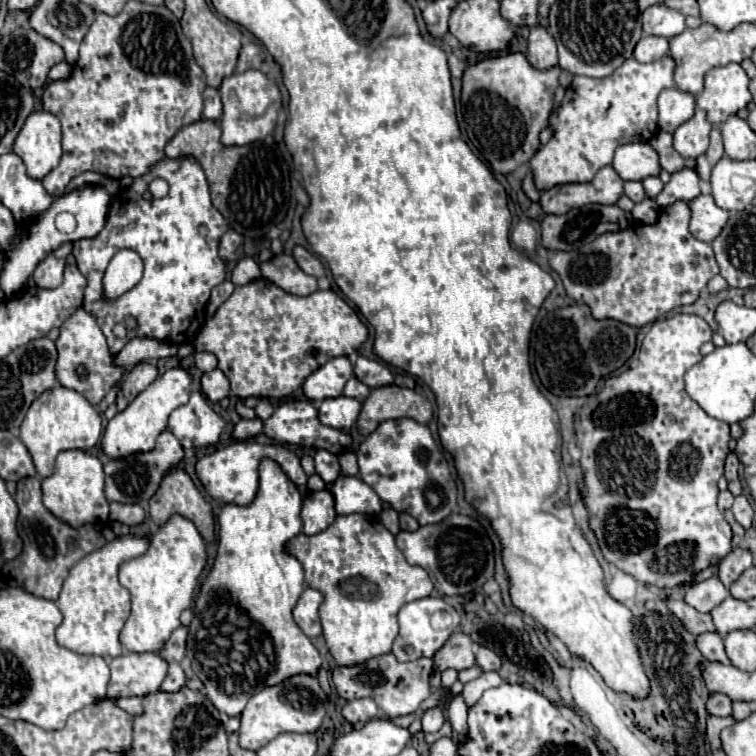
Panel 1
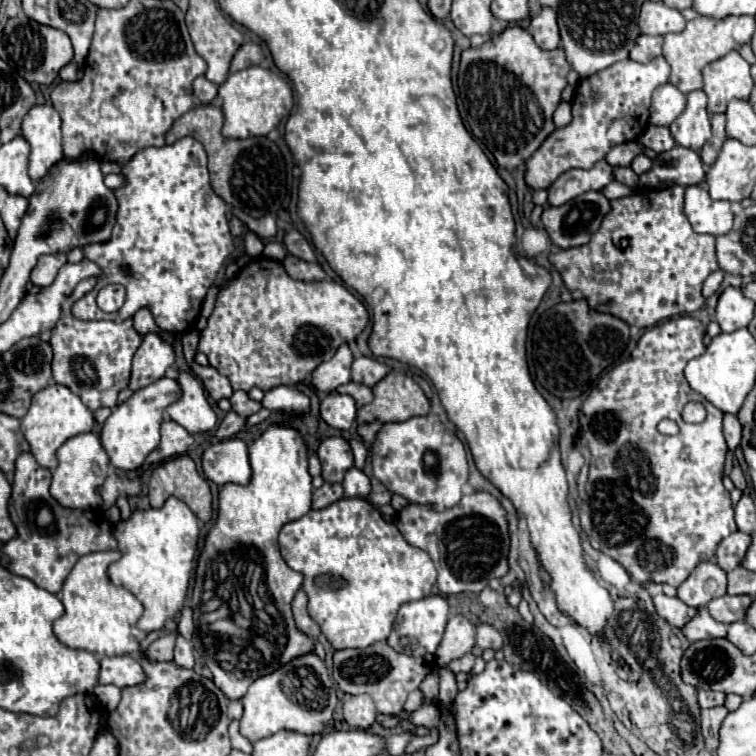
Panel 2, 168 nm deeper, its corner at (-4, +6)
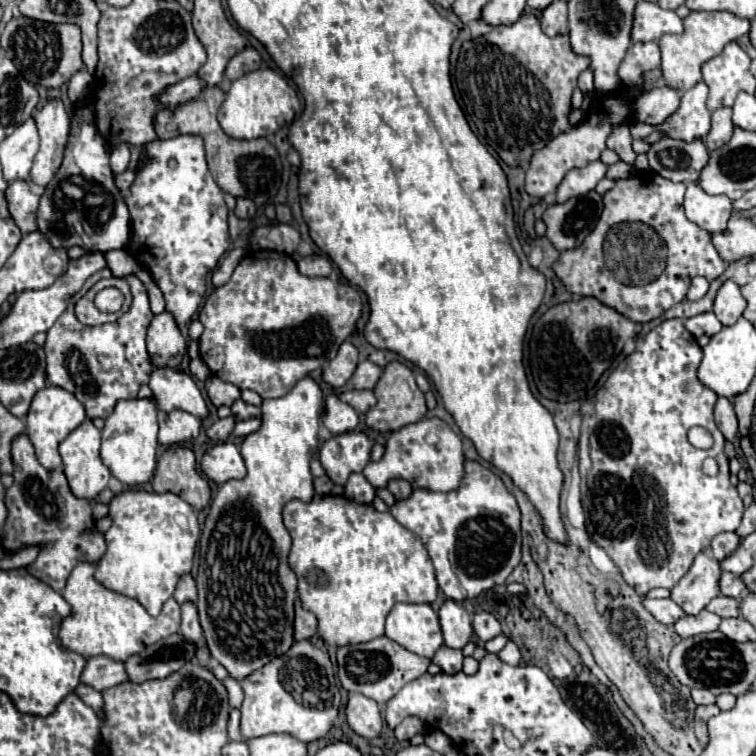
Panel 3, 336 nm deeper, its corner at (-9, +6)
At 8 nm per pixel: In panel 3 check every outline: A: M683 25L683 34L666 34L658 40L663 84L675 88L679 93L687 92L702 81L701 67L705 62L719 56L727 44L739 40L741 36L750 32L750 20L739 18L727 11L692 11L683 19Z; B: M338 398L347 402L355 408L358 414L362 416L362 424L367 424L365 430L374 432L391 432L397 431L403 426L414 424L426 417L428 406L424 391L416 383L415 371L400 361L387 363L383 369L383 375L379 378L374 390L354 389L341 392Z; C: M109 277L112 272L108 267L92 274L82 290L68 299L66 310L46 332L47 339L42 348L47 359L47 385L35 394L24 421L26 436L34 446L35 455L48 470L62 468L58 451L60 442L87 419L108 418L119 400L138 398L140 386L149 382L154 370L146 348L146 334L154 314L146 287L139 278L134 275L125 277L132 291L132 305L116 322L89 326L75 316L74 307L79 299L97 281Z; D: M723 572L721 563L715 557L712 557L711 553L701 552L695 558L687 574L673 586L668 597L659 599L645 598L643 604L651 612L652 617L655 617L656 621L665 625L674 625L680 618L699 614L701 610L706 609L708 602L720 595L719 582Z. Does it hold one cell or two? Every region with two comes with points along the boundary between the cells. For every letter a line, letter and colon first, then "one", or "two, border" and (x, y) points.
A: one
B: two, border (374, 390), (376, 402), (363, 416)
C: two, border (47, 384), (58, 385), (66, 389), (83, 406), (87, 418)
D: two, border (670, 596), (678, 605), (687, 614)

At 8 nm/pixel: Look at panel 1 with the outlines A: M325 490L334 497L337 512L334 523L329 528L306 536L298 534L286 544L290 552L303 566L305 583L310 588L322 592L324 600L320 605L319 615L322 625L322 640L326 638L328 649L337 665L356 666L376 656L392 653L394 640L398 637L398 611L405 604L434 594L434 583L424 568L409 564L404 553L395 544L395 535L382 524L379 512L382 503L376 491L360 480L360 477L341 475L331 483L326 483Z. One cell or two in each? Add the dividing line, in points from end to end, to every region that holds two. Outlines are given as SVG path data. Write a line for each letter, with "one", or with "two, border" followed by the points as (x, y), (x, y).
A: two, border (337, 515), (355, 512), (376, 513), (378, 515)

